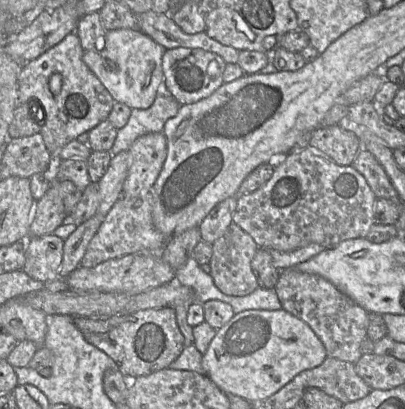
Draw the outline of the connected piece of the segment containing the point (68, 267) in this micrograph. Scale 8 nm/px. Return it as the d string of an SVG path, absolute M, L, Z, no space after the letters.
M93 216L82 224L64 241L59 277L66 278L80 267L87 246L98 231L103 219Z

